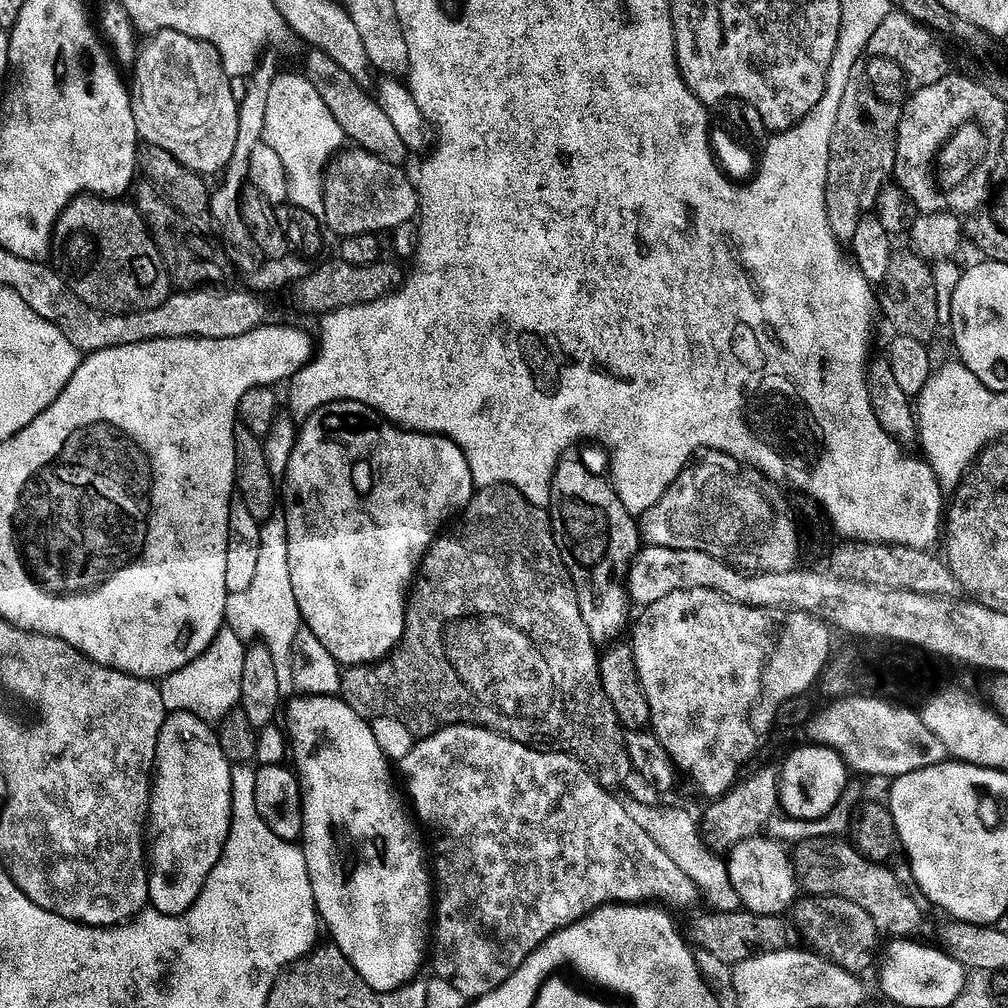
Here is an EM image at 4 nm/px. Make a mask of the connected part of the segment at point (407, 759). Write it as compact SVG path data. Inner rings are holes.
M456 724L444 728L430 737L421 739L416 745L418 745L417 748L412 748L405 754L400 768L398 764L398 772L399 775L401 772L408 779L406 796L414 809L415 819L423 827L425 824L436 835L436 868L434 864L434 876L438 881L438 903L434 908L434 920L436 916L436 972L441 976L439 979L443 983L454 986L454 990L461 992L466 1000L475 1002L486 995L490 995L494 990L500 989L554 933L576 924L606 905L659 902L670 908L673 908L672 906L686 908L694 903L696 898L699 899L700 891L696 884L662 851L660 845L638 826L637 817L632 812L628 813L624 809L623 802L618 797L611 796L608 793L611 791L600 783L587 764L584 763L582 766L582 772L587 773L582 774L580 770L572 770L570 762L566 762L566 759L562 760L562 752L560 752L560 758L554 758L554 750L528 747L527 744L522 744L518 740L511 740L507 736L501 736L491 728L471 724ZM546 760L556 760L558 762L556 766L550 766L550 770L554 772L554 776L552 776L554 780L550 784L552 784L552 788L554 786L558 788L554 792L558 792L558 808L560 810L556 808L556 798L554 798L554 806L552 806L552 800L548 802L548 792L550 790L544 790L546 786L542 786L546 780L550 780L546 776ZM562 776L566 776L564 782L560 780ZM568 786L572 788L568 792L574 792L574 796L566 796Z

